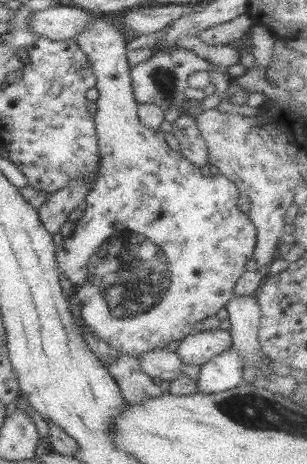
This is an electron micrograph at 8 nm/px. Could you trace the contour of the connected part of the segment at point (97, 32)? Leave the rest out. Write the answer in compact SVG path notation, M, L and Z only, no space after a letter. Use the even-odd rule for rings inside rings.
M96 16L94 23L85 27L79 35L75 35L74 40L78 48L86 55L92 72L96 77L94 87L98 91L98 98L94 102L97 107L94 123L98 139L99 161L91 189L84 197L86 206L82 212L82 218L73 222L75 227L73 227L72 233L69 237L63 238L63 241L57 247L55 253L56 263L60 272L66 275L66 279L70 282L70 286L73 289L73 295L70 296L68 307L77 325L83 327L83 323L85 323L85 327L89 327L89 331L93 331L95 337L105 341L113 349L117 349L121 354L139 358L148 353L147 351L165 348L171 341L182 340L186 335L194 331L193 326L197 321L201 321L205 317L215 316L218 309L225 307L234 296L233 289L236 282L240 279L241 274L245 272L245 263L252 258L254 246L256 245L256 232L248 215L237 209L238 189L228 177L221 173L215 174L213 178L211 176L205 177L200 173L199 167L195 167L193 163L189 163L189 160L186 160L179 152L173 151L167 146L167 143L163 140L164 133L161 130L151 130L151 128L143 125L138 120L136 114L138 103L133 97L131 77L128 73L130 66L125 59L127 42L121 35L117 24L106 16ZM123 229L145 235L149 241L153 241L157 247L161 247L165 259L89 259L89 255L95 251L95 247L99 247L107 237L111 237L113 233L123 231Z

